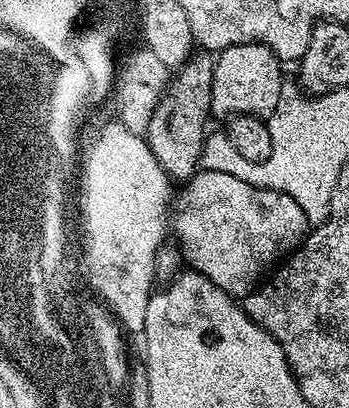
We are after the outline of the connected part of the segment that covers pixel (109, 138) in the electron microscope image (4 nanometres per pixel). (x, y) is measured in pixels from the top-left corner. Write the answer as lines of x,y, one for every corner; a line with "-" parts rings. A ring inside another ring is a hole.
111,122
106,124
98,132
98,137
94,140
94,145
86,152
86,161
82,164
82,228
86,231
86,237
82,240
82,260
86,263
86,280
90,283
89,291
97,299
101,300
107,308
114,314
114,319
121,324
127,333
141,333
146,326
148,318
148,302
155,291
154,284
154,259
158,256
158,247
166,240
166,215
170,212
170,195
173,194
175,185
170,179
170,175
162,169
160,162
152,154
152,150
146,145
145,139
139,133
128,130
123,124

